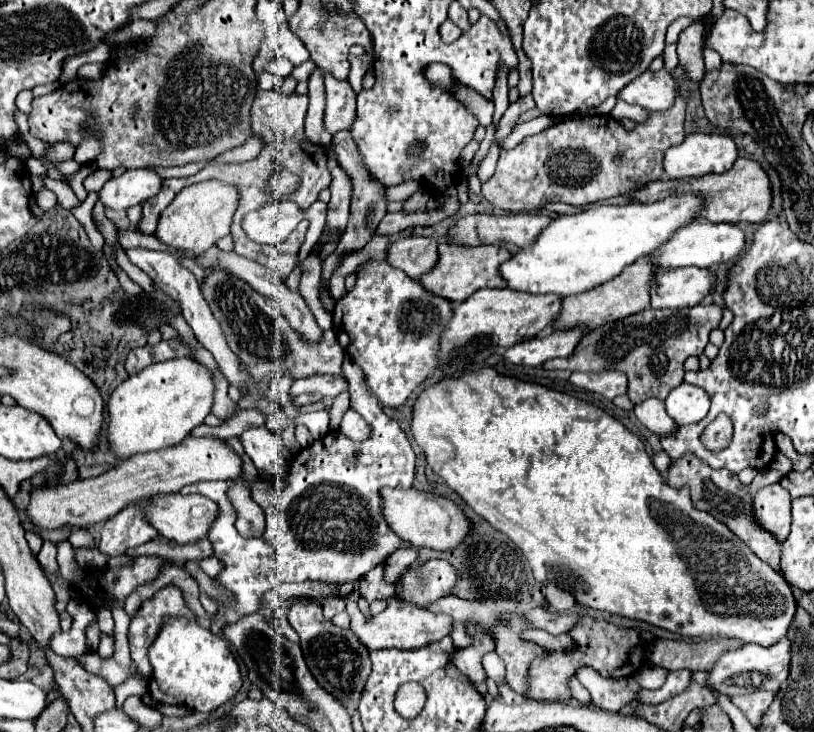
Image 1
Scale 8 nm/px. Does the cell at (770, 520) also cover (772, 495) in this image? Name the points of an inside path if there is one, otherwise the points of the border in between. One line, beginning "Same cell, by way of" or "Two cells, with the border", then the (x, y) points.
Same cell, by way of (768, 508)

